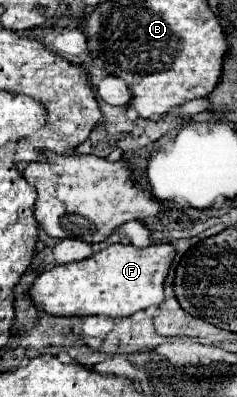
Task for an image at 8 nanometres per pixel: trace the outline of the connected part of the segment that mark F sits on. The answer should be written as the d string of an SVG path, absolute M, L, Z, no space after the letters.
M111 244L85 260L45 270L33 282L29 296L39 310L53 316L131 316L163 302L163 280L173 256L175 252L171 244L153 244L147 248Z

